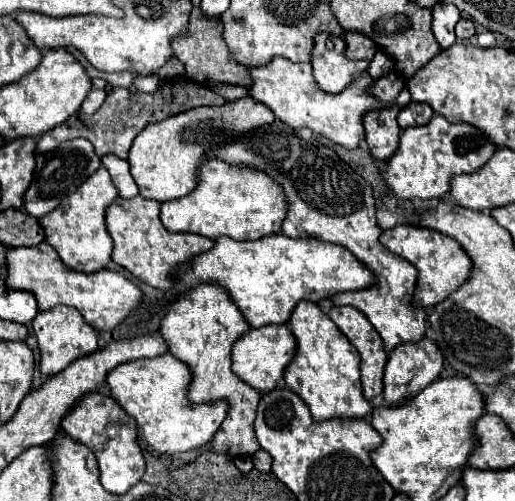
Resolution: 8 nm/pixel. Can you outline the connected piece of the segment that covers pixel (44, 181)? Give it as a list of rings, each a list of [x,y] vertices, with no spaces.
[[[86,138],[66,140],[66,142],[62,142],[62,146],[58,146],[58,150],[38,154],[34,180],[32,180],[30,188],[28,188],[28,192],[24,194],[26,212],[30,216],[36,216],[36,218],[46,216],[54,208],[58,208],[58,204],[62,202],[62,198],[66,198],[66,194],[72,194],[90,174],[94,174],[100,168],[100,164],[102,162],[94,152],[92,142],[86,140]]]

